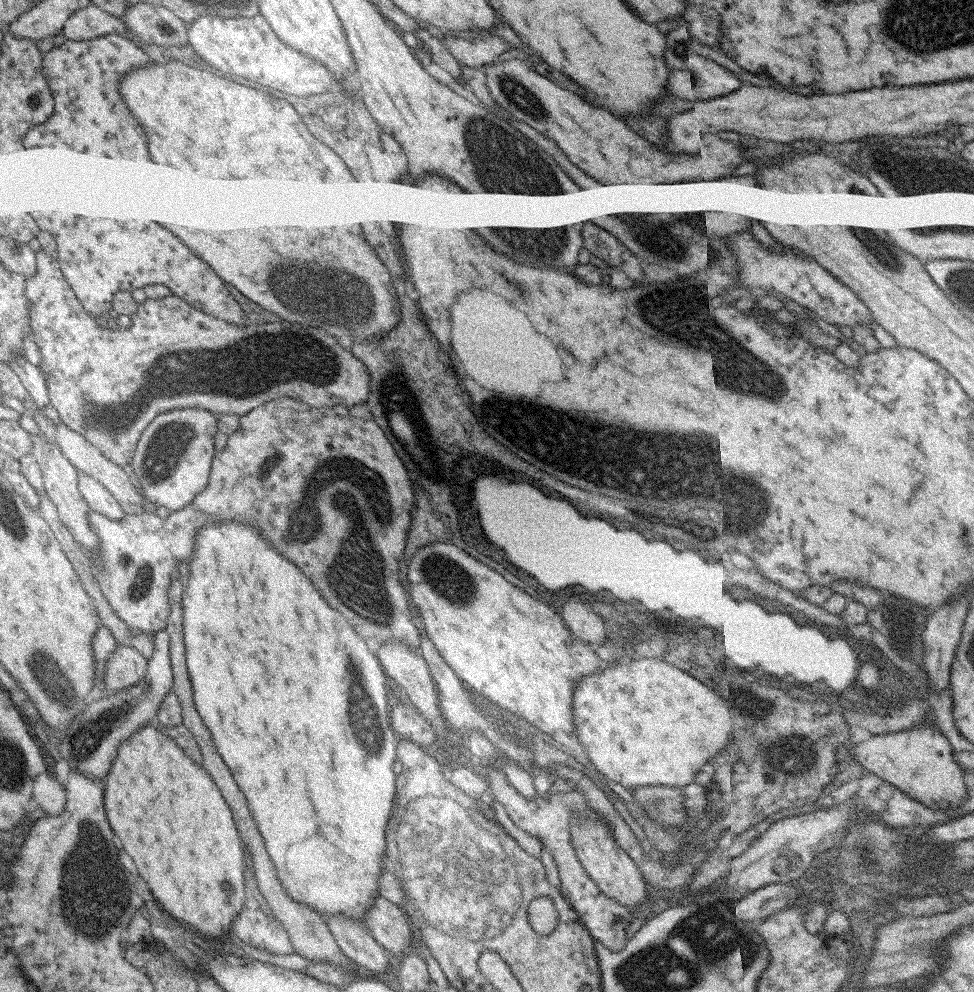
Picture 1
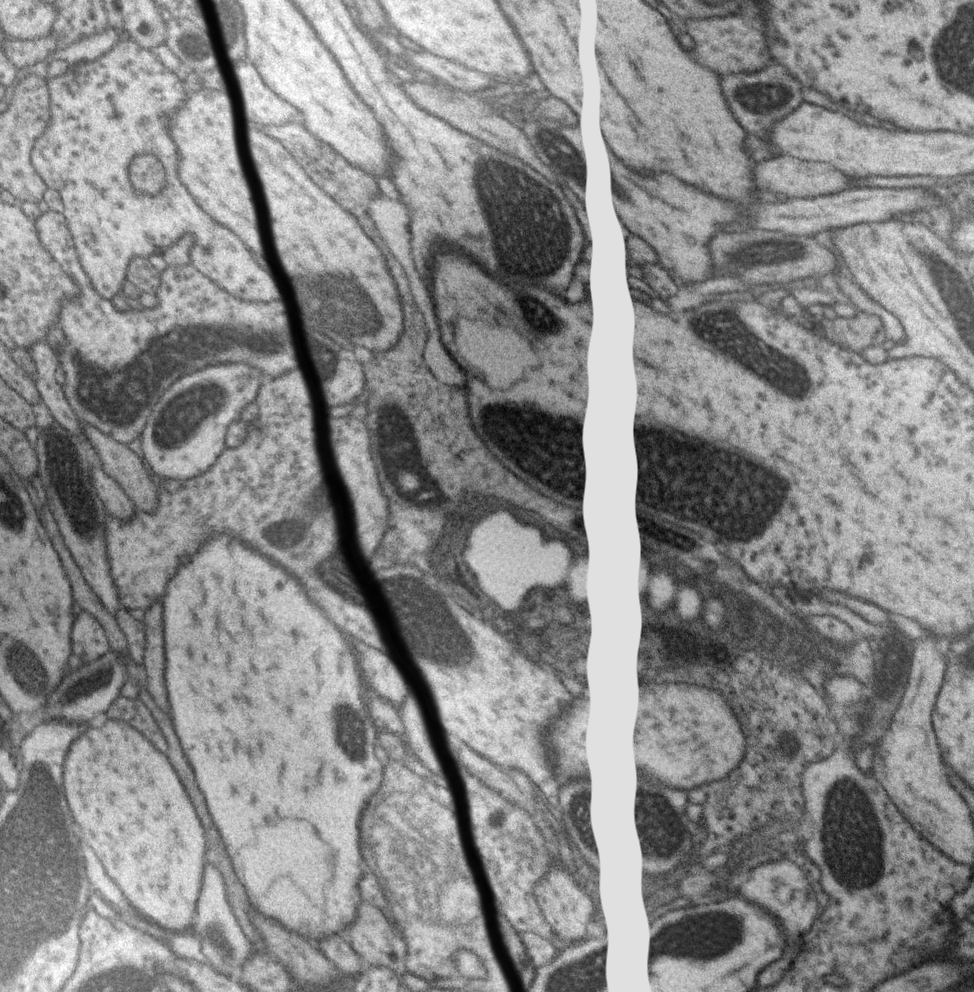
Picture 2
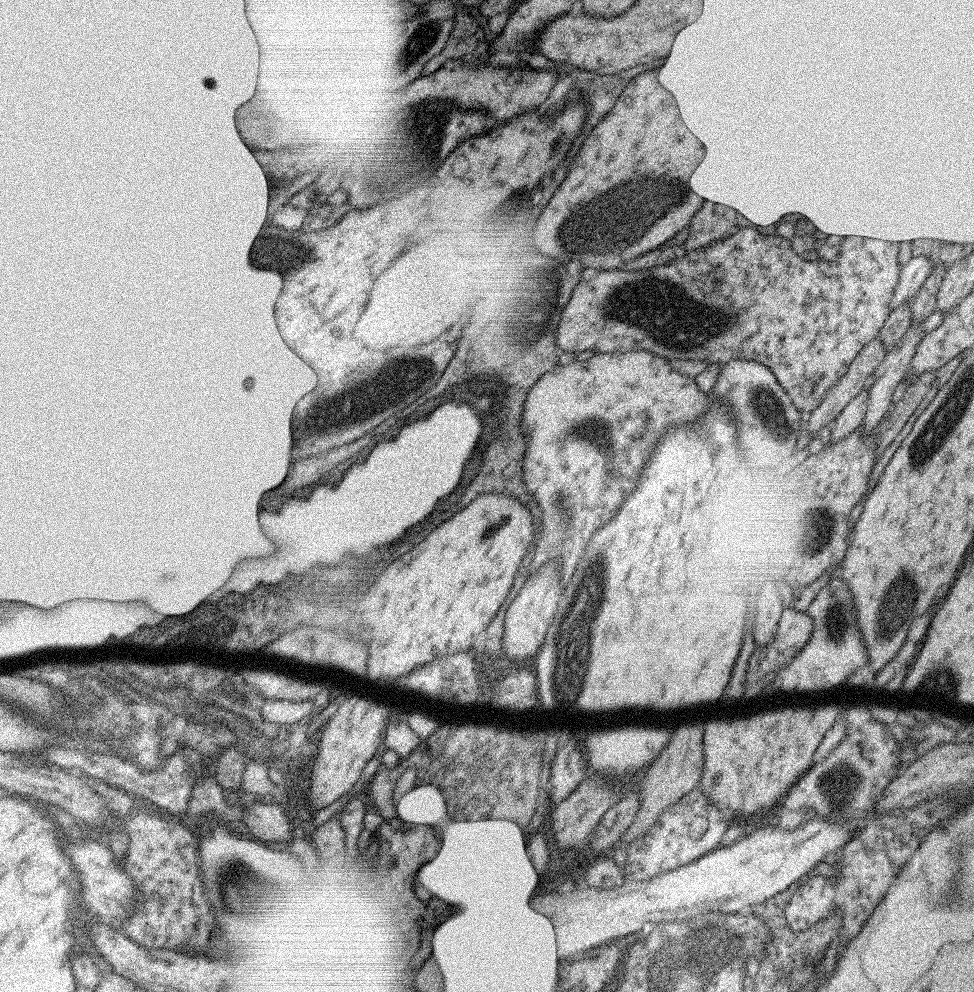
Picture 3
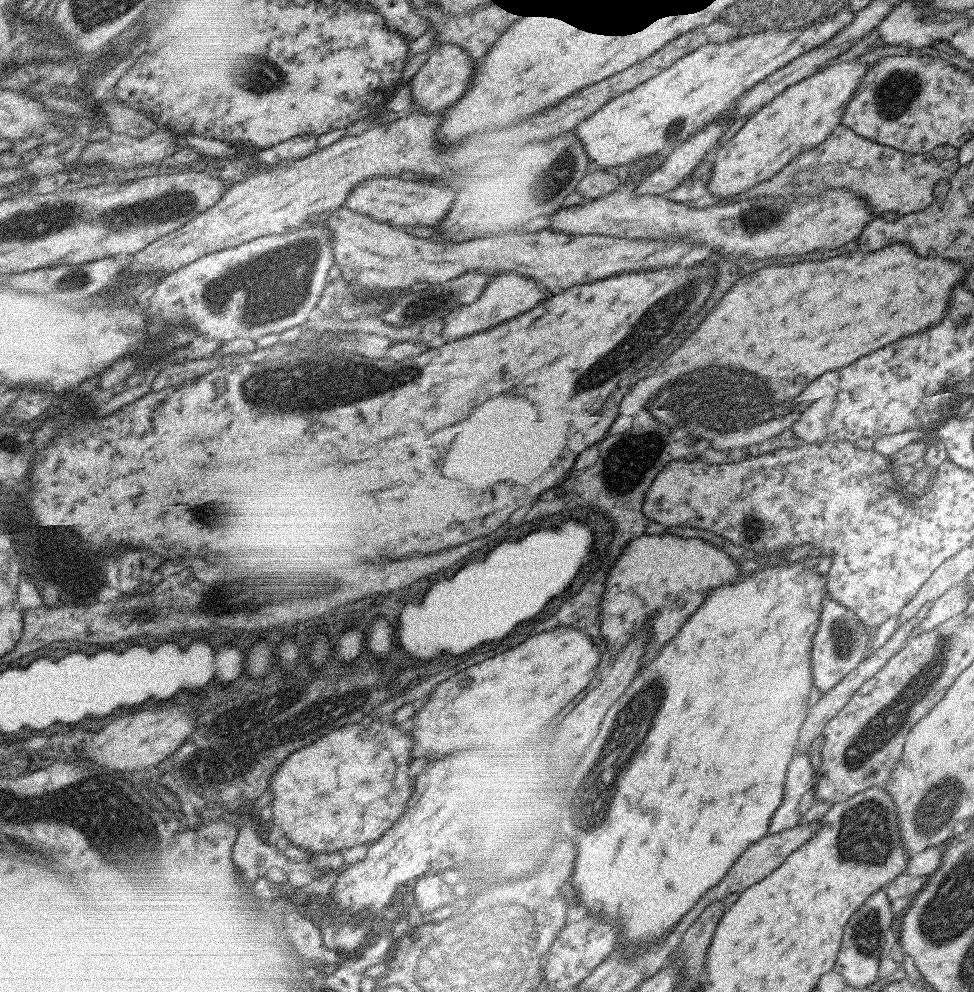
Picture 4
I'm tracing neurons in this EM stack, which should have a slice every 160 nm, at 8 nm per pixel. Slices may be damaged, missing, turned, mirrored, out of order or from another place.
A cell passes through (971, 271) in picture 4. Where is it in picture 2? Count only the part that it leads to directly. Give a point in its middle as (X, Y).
(0, 145)

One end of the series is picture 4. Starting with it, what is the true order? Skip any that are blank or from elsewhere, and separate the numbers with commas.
4, 3, 1, 2

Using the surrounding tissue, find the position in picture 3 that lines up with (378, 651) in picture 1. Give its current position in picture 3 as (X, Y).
(549, 625)

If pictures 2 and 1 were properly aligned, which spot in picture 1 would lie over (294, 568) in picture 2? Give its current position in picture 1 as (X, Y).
(300, 579)

